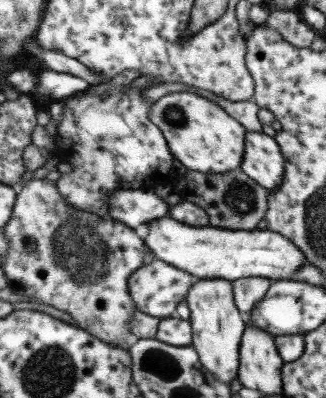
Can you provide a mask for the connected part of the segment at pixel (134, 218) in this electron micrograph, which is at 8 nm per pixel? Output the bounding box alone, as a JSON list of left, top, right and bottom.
[106,187,169,229]

